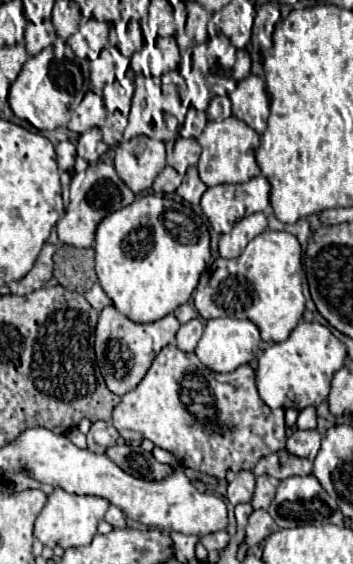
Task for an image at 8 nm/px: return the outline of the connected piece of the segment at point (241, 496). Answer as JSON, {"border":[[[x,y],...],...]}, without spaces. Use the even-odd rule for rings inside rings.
{"border":[[[240,471],[240,473],[236,475],[236,479],[228,485],[226,499],[228,499],[232,505],[250,503],[252,495],[254,495],[254,481],[256,481],[256,477],[254,477],[250,471]]]}

